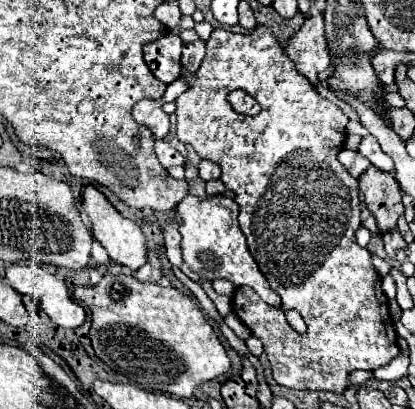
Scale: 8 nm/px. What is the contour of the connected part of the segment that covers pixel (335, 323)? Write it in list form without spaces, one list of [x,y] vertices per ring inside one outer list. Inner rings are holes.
[[[257,26],[253,32],[249,34],[233,34],[227,30],[213,30],[211,38],[207,42],[207,54],[195,74],[195,78],[189,80],[191,88],[181,94],[175,104],[177,104],[177,138],[181,142],[187,142],[193,146],[193,150],[205,158],[211,160],[215,164],[221,166],[221,182],[225,186],[229,186],[231,192],[235,192],[235,202],[239,204],[239,228],[243,230],[245,238],[247,238],[247,248],[253,254],[255,262],[259,264],[259,270],[265,274],[269,286],[275,288],[275,292],[281,296],[283,300],[283,308],[295,308],[301,312],[305,324],[307,324],[307,334],[299,336],[289,324],[287,320],[255,320],[255,324],[251,324],[251,332],[253,336],[257,336],[265,348],[265,354],[269,358],[271,364],[271,372],[277,384],[293,388],[293,390],[327,390],[327,392],[345,392],[349,388],[349,372],[363,368],[363,370],[375,370],[379,366],[389,364],[397,354],[399,354],[399,346],[397,342],[397,334],[393,328],[393,320],[387,308],[387,296],[381,290],[381,276],[375,272],[373,264],[371,264],[371,254],[367,248],[357,246],[355,242],[355,230],[359,228],[359,188],[357,188],[357,180],[349,176],[349,172],[343,168],[343,164],[337,160],[337,152],[339,148],[343,148],[345,142],[345,126],[349,122],[349,118],[343,114],[343,110],[339,106],[335,106],[333,102],[329,102],[327,98],[319,96],[315,92],[315,88],[311,86],[311,82],[305,76],[299,76],[299,72],[295,72],[295,66],[291,64],[291,60],[287,60],[287,54],[283,52],[281,44],[277,42],[277,38],[273,36],[273,32],[267,26]],[[243,88],[245,92],[249,92],[257,102],[261,102],[261,112],[259,116],[239,116],[237,112],[233,112],[231,104],[227,102],[227,94],[231,90]]]

